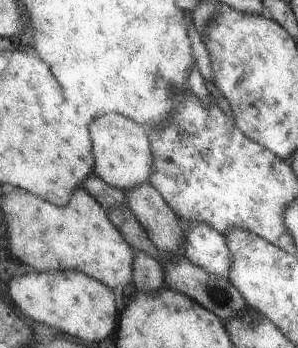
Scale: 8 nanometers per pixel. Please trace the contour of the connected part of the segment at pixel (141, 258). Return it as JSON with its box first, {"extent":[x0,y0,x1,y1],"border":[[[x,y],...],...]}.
{"extent":[132,251,166,293],"border":[[[137,251],[132,281],[134,281],[138,291],[145,291],[145,293],[159,291],[166,287],[161,261],[144,251]]]}

